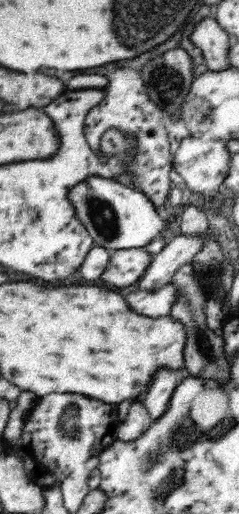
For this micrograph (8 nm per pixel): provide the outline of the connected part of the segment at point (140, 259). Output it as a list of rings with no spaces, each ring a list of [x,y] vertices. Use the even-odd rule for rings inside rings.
[[[144,248],[110,249],[104,272],[100,272],[100,280],[113,284],[118,288],[130,286],[138,282],[149,264],[148,254]]]

